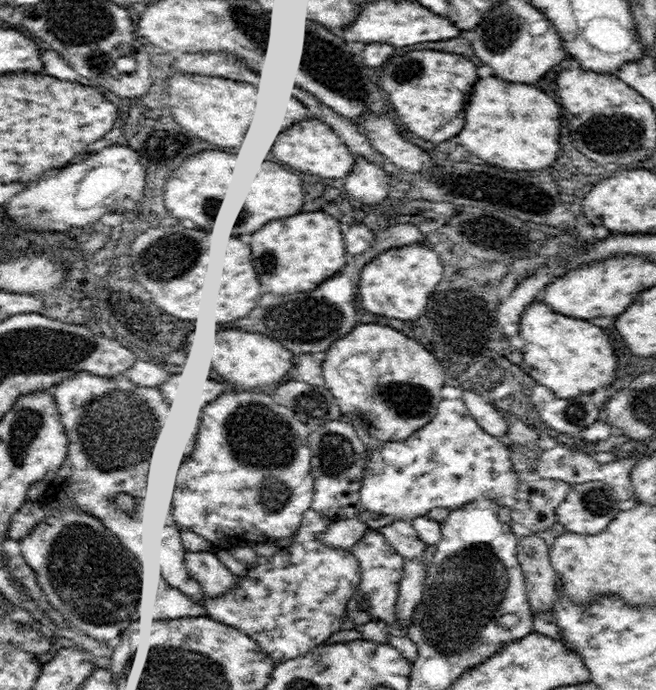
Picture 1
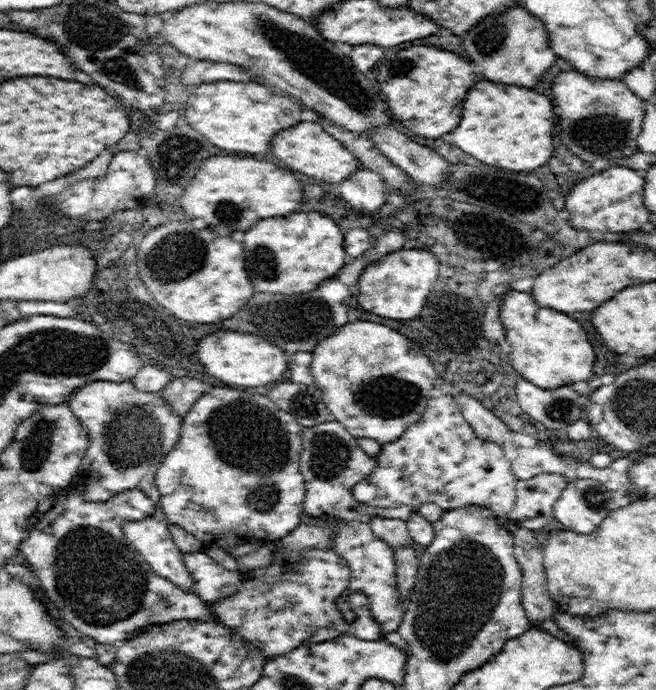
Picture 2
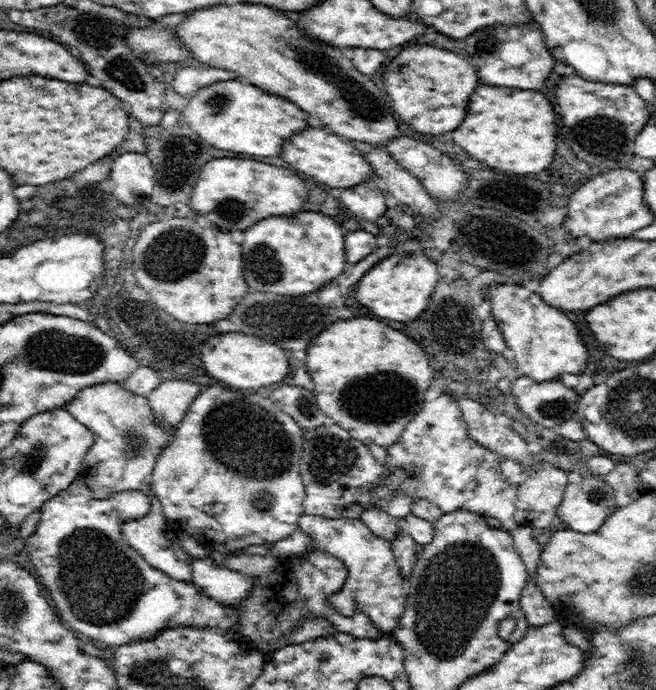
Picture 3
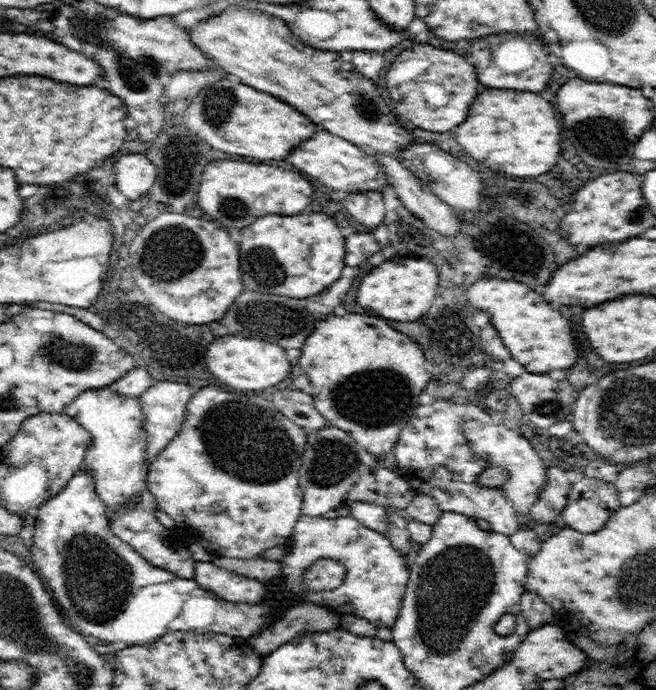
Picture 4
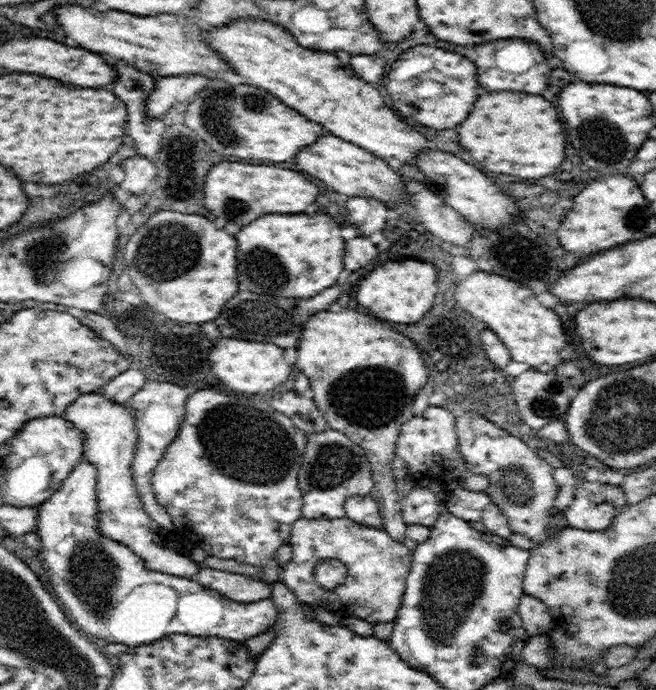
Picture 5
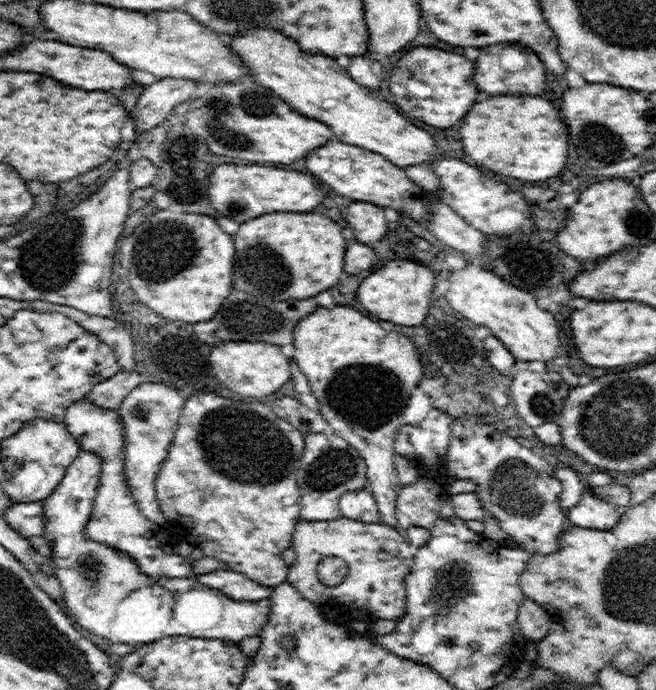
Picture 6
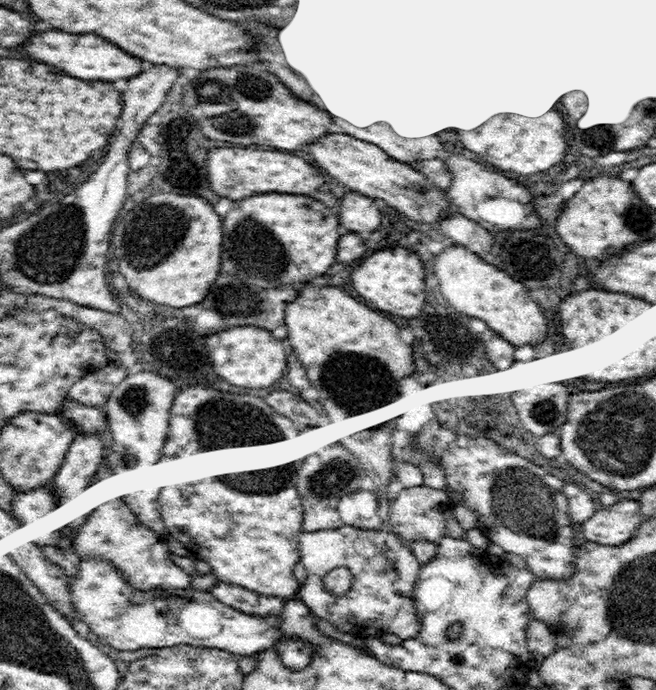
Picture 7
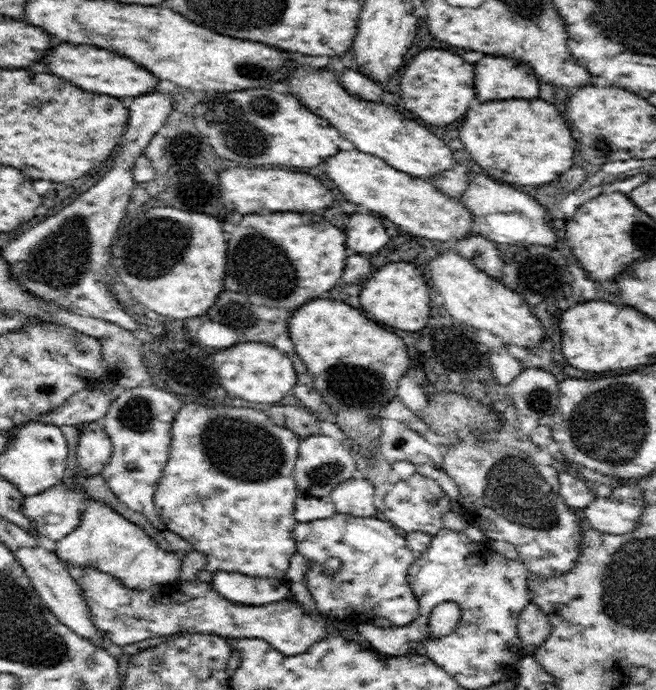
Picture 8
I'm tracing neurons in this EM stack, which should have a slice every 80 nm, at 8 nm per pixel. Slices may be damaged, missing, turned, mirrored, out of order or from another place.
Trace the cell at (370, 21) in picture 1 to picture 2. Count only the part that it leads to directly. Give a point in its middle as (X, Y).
(357, 21)

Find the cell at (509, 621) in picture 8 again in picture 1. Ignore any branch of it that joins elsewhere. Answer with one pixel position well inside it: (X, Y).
(474, 579)

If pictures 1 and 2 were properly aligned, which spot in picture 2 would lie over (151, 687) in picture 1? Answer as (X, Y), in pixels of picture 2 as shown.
(146, 686)

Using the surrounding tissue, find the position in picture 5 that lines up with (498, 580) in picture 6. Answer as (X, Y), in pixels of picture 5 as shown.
(498, 580)

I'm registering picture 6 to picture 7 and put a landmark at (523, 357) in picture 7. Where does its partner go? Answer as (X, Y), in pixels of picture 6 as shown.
(527, 367)

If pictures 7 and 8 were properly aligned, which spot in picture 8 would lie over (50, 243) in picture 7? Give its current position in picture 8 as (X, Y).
(54, 252)

